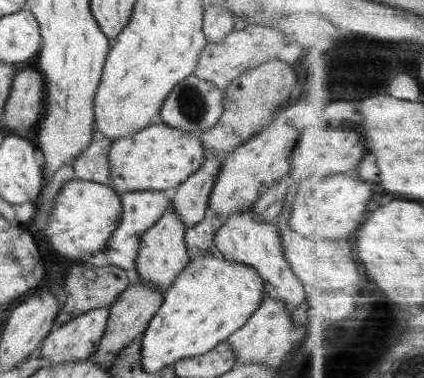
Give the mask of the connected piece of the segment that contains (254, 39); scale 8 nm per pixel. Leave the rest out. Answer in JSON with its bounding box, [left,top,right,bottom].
[192,24,292,91]

